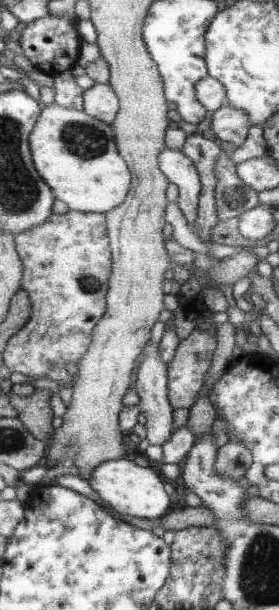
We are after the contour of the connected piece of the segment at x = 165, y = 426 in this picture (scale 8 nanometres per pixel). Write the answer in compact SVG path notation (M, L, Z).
M148 341L142 348L142 359L136 371L136 381L132 383L135 387L140 405L140 412L144 414L146 422L143 424L146 429L145 439L150 445L164 445L172 435L172 411L173 408L167 397L167 366L161 361L158 346L154 347Z

